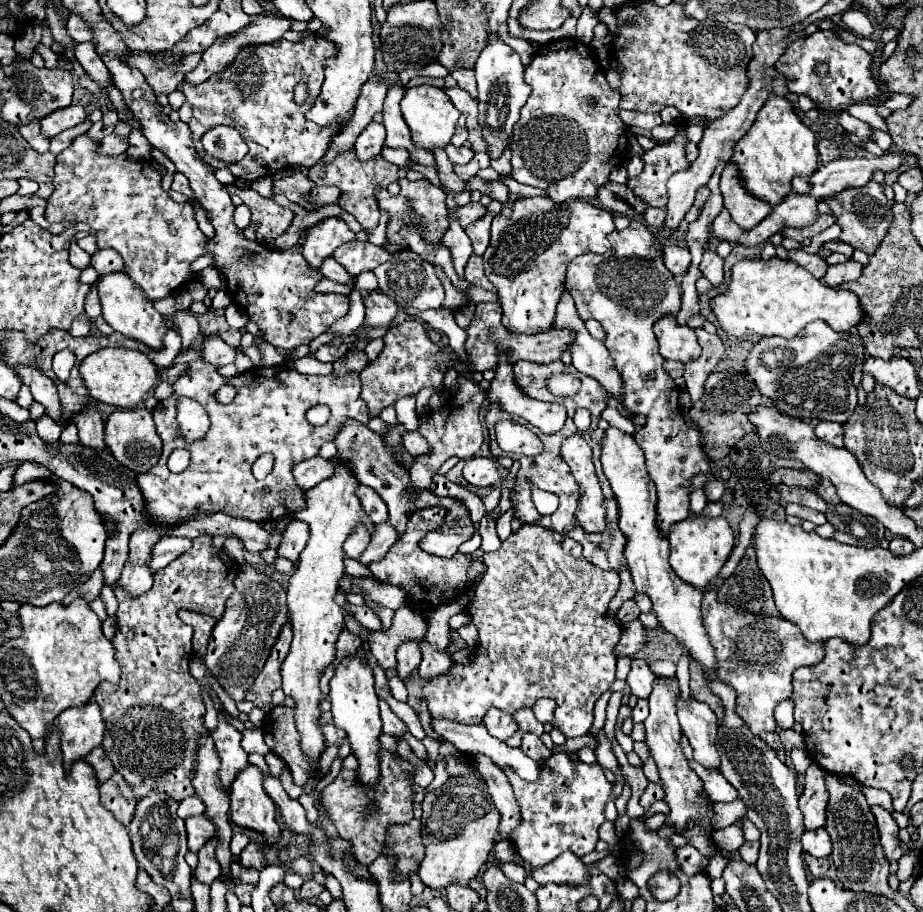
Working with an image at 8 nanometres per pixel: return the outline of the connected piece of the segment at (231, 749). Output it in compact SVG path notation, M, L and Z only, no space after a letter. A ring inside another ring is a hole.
M219 710L219 722L213 732L213 742L217 748L217 754L221 758L221 768L219 768L219 778L225 790L229 790L231 782L235 776L249 764L247 752L241 748L241 734L231 726L227 714Z

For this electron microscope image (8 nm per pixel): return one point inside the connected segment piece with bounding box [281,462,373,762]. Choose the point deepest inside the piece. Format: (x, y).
(333, 510)

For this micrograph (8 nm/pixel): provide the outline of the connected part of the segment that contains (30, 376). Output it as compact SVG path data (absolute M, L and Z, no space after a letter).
M19 368L17 370L19 378L23 384L29 386L33 398L45 406L45 414L49 418L53 418L53 422L57 422L59 426L65 426L65 420L59 418L59 412L63 412L61 408L61 402L59 402L59 394L57 394L57 388L53 384L51 378L43 376L41 372L33 370L33 368Z

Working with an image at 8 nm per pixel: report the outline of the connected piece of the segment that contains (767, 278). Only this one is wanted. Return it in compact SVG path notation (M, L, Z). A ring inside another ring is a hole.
M777 256L769 260L751 258L737 262L731 268L727 290L713 296L709 304L719 326L729 336L745 340L767 336L795 338L815 318L829 322L829 326L837 332L847 332L863 320L863 310L853 292L829 288L793 260L781 260Z

